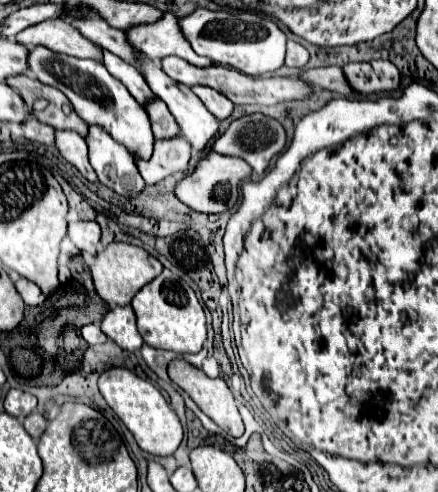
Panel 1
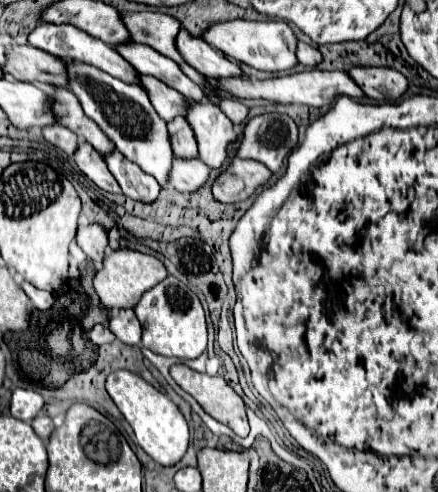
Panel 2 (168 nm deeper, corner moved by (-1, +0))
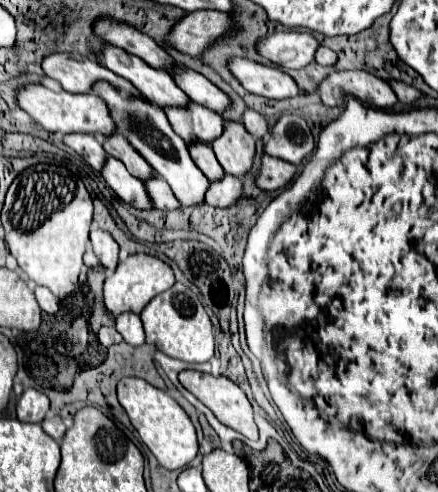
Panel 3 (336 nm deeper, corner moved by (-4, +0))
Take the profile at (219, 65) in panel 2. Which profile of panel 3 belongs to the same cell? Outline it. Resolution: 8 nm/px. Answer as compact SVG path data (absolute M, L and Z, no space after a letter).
M231 58L229 72L241 82L241 86L251 92L273 100L283 100L297 96L299 88L295 80L279 68L263 66L259 62L251 62L245 58Z

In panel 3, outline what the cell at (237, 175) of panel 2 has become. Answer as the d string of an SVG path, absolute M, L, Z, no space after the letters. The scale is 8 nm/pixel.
M263 154L263 158L261 158L261 168L259 168L257 176L255 176L255 186L261 188L261 190L267 190L267 192L279 190L279 188L283 188L293 176L295 176L293 164Z

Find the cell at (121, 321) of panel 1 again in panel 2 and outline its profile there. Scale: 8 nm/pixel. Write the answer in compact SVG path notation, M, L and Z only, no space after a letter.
M120 310L110 318L110 332L124 344L140 344L140 322L132 310Z

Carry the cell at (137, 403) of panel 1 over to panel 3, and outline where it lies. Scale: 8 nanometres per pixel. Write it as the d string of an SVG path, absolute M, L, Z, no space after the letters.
M121 378L117 384L119 404L125 408L141 442L153 452L157 462L167 470L181 470L197 456L197 434L185 410L163 390L141 378Z

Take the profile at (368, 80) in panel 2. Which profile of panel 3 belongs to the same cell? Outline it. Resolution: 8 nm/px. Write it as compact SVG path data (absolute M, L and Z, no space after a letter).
M389 80L387 84L389 84L389 86L391 86L391 90L395 92L397 100L399 100L399 102L403 102L403 104L411 104L411 102L415 102L415 100L419 98L419 90L415 90L413 86L409 86L409 84L405 84L405 82Z

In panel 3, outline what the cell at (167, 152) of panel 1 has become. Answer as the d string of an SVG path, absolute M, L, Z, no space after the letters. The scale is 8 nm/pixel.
M223 174L221 180L209 184L205 192L205 202L217 208L227 208L235 204L239 196L241 196L241 180L231 174Z

